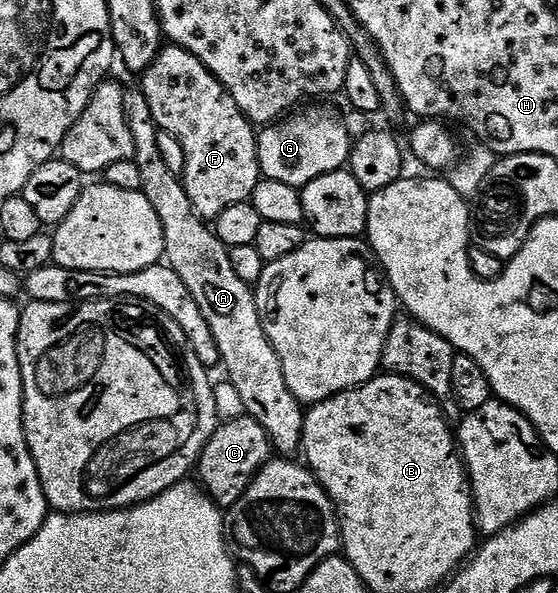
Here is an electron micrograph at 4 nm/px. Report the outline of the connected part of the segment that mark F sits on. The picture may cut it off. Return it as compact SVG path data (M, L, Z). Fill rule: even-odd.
M172 44L162 49L143 81L143 93L158 131L175 136L183 148L185 191L198 214L216 220L223 208L250 201L263 177L257 159L258 131L225 85L193 53Z

